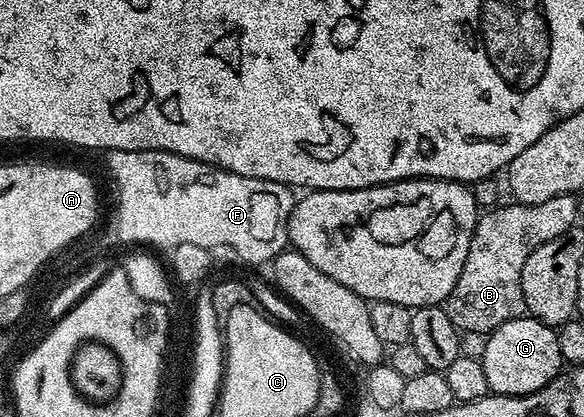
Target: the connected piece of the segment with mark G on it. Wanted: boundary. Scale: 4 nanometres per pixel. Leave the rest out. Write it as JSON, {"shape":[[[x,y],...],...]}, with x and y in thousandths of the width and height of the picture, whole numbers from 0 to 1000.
{"shape":[[[902,753],[860,772],[834,799],[829,847],[820,847],[825,887],[832,887],[837,942],[851,950],[899,950],[933,930],[967,880],[962,839],[955,839],[952,789]]]}

